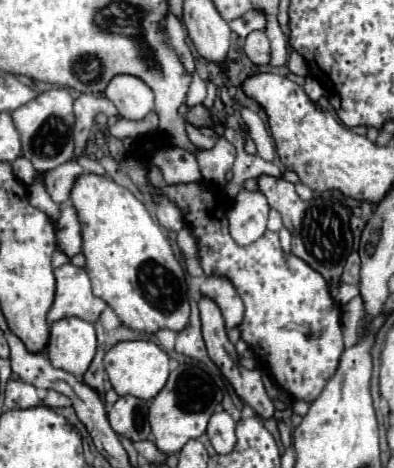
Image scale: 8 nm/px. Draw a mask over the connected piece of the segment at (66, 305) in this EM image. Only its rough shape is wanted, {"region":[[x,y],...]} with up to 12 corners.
{"region":[[54,269],[56,299],[48,323],[80,317],[96,323],[106,303],[92,295],[88,273]]}

